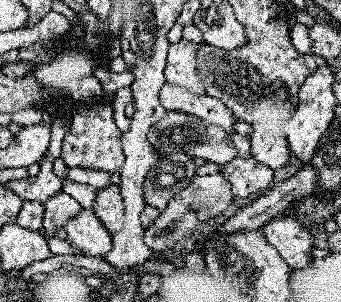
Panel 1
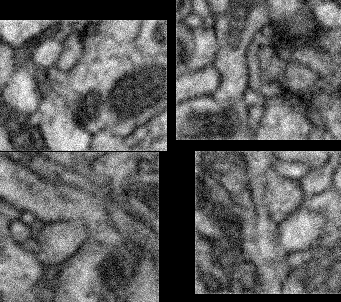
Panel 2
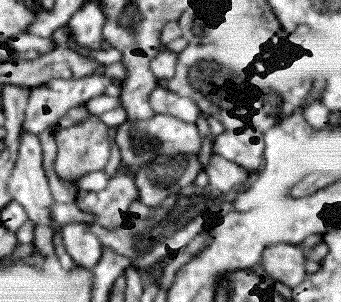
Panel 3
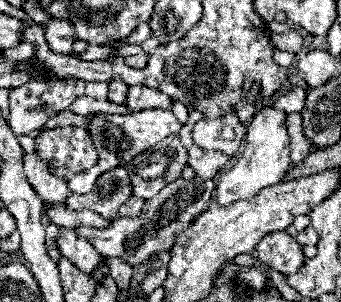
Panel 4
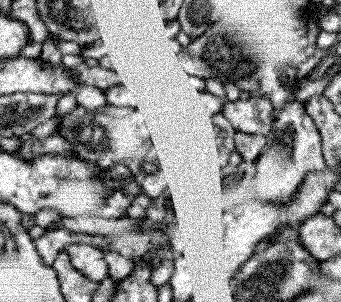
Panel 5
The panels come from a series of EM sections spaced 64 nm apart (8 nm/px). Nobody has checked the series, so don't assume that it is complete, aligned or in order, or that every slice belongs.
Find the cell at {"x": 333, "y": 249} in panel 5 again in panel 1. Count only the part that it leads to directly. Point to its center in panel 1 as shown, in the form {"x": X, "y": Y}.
{"x": 295, "y": 243}

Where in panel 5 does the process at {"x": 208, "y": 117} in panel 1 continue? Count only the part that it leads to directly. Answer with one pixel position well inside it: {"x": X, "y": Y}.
{"x": 119, "y": 95}

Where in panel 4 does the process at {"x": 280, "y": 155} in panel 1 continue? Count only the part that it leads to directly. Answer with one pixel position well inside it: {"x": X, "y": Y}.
{"x": 225, "y": 134}

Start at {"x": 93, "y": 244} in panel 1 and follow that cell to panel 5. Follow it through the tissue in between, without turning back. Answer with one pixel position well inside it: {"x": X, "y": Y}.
{"x": 86, "y": 258}

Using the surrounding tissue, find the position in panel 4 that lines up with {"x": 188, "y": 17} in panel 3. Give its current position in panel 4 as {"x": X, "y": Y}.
{"x": 160, "y": 13}

